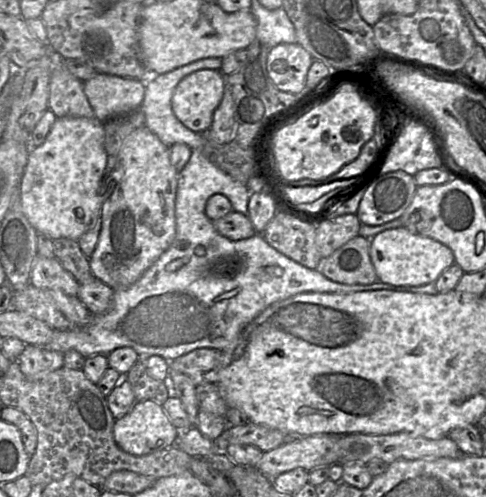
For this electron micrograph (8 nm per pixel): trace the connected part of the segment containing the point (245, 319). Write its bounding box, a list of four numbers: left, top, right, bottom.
[41,59,438,362]

